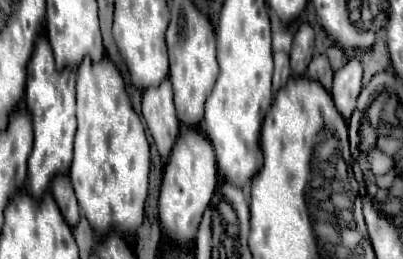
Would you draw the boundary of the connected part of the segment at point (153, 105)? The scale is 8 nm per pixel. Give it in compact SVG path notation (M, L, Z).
M165 78L161 86L153 86L143 92L141 112L159 148L159 154L163 156L163 160L167 160L179 136L179 122L177 122L177 114L173 106L173 86L169 86L169 78Z

